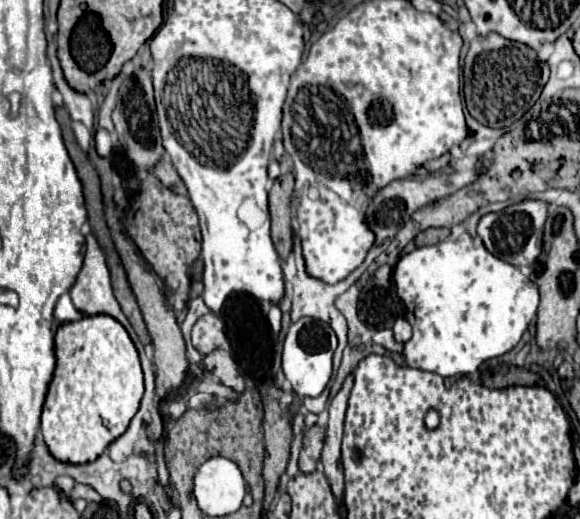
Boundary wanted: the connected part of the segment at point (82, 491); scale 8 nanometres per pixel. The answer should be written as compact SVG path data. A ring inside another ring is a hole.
M76 483L71 493L69 494L69 498L73 500L77 500L79 498L83 498L88 502L97 502L100 503L103 501L102 497L89 485L83 485Z

